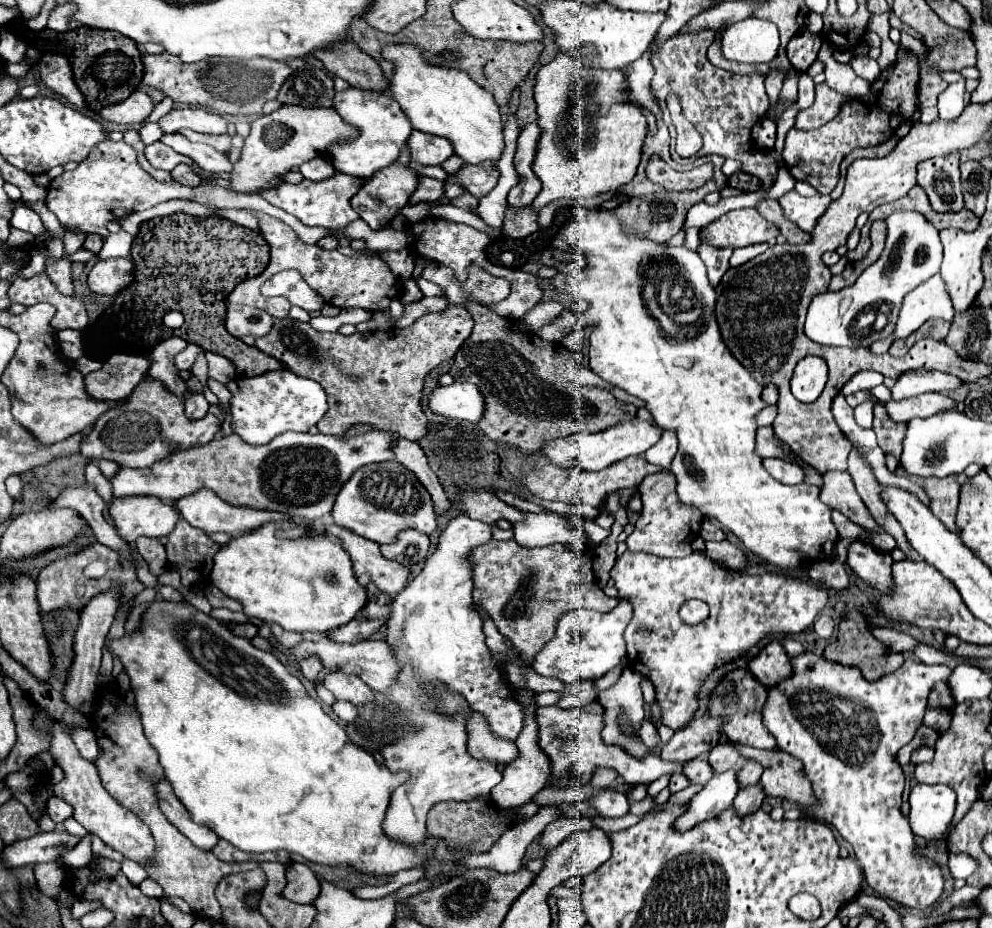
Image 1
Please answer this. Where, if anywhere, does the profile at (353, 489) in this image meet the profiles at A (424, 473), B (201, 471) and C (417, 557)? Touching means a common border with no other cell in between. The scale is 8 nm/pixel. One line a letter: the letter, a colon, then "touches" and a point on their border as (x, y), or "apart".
A: touches (421, 483)
B: touches (351, 476)
C: touches (401, 532)

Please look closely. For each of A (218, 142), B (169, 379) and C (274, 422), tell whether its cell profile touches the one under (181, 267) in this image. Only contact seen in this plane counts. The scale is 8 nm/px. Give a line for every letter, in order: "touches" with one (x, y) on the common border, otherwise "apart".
A: apart
B: touches (168, 338)
C: touches (260, 374)

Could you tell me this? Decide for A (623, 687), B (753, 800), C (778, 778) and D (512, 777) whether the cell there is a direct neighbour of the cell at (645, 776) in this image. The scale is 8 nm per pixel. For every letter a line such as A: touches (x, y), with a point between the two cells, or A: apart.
A: touches (613, 743)
B: apart
C: apart
D: touches (539, 745)

